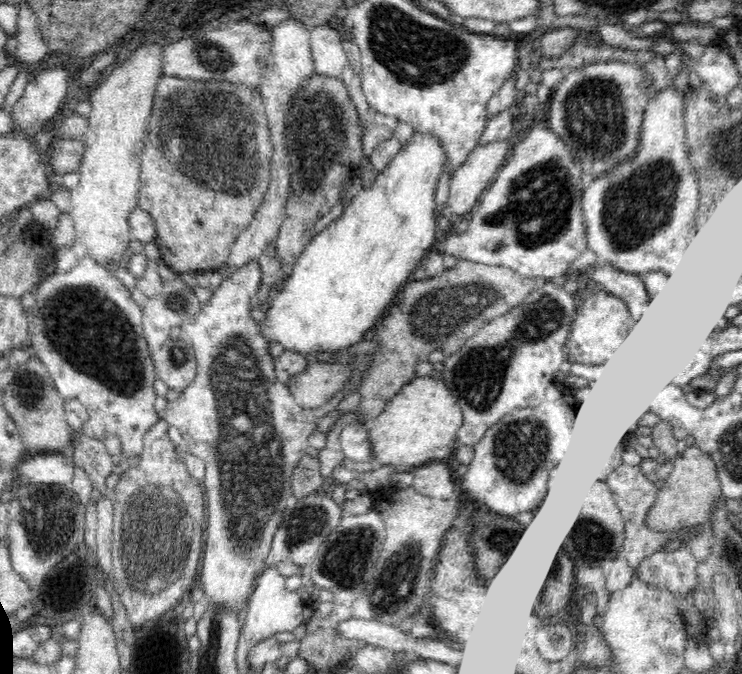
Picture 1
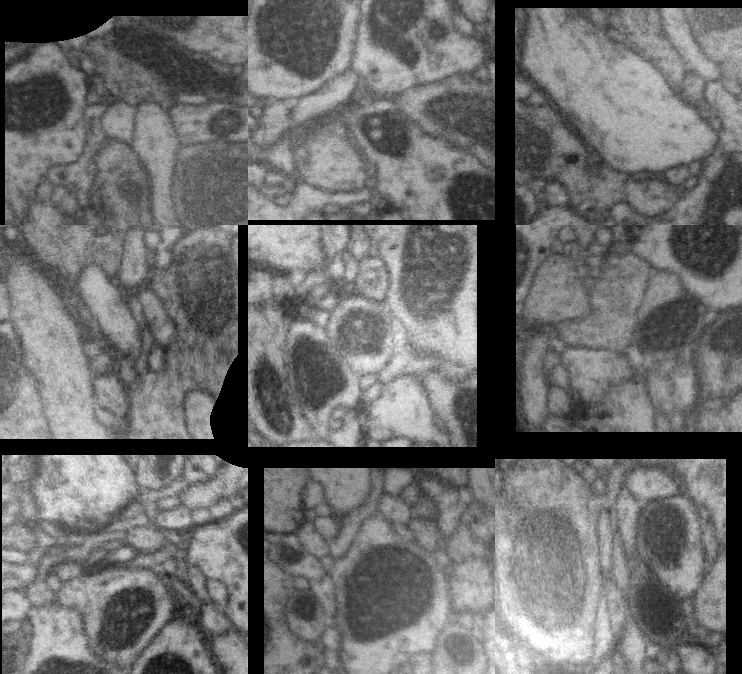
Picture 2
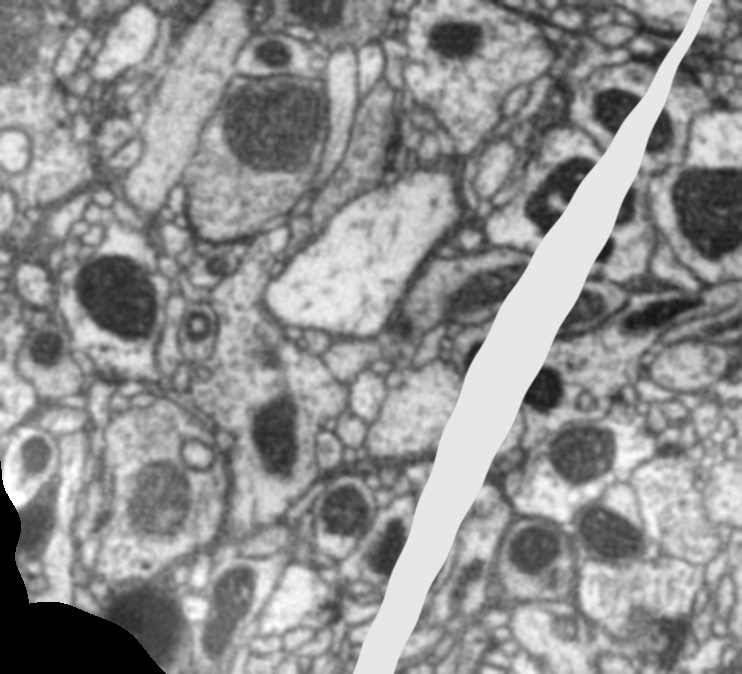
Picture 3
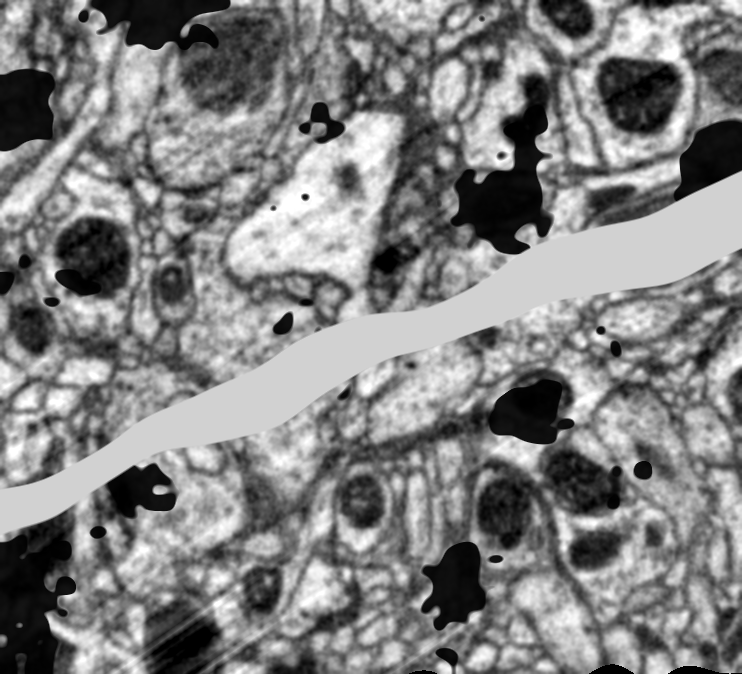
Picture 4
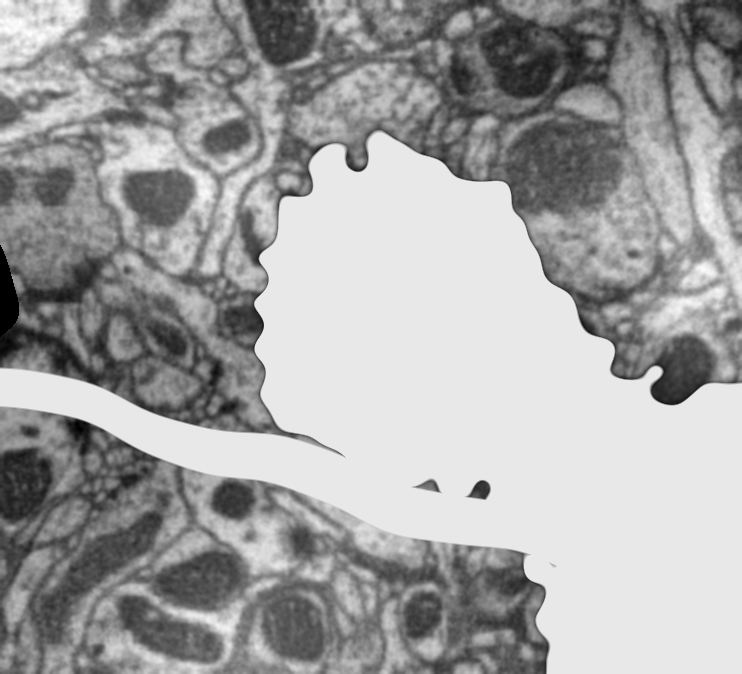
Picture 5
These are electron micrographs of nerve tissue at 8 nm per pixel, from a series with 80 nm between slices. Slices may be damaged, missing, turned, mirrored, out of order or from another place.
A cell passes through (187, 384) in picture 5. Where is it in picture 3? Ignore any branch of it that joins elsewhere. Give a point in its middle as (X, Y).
(693, 365)

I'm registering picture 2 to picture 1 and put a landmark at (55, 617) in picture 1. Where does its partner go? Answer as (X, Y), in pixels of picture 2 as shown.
(662, 639)

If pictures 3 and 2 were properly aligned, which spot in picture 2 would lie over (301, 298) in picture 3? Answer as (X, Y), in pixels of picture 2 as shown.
(694, 145)

